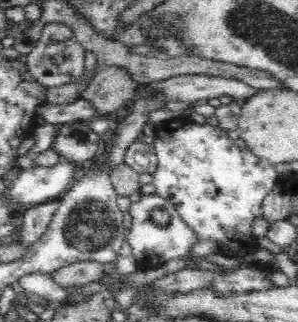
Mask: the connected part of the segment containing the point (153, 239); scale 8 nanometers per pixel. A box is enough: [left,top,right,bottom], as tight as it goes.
[126,190,198,268]

